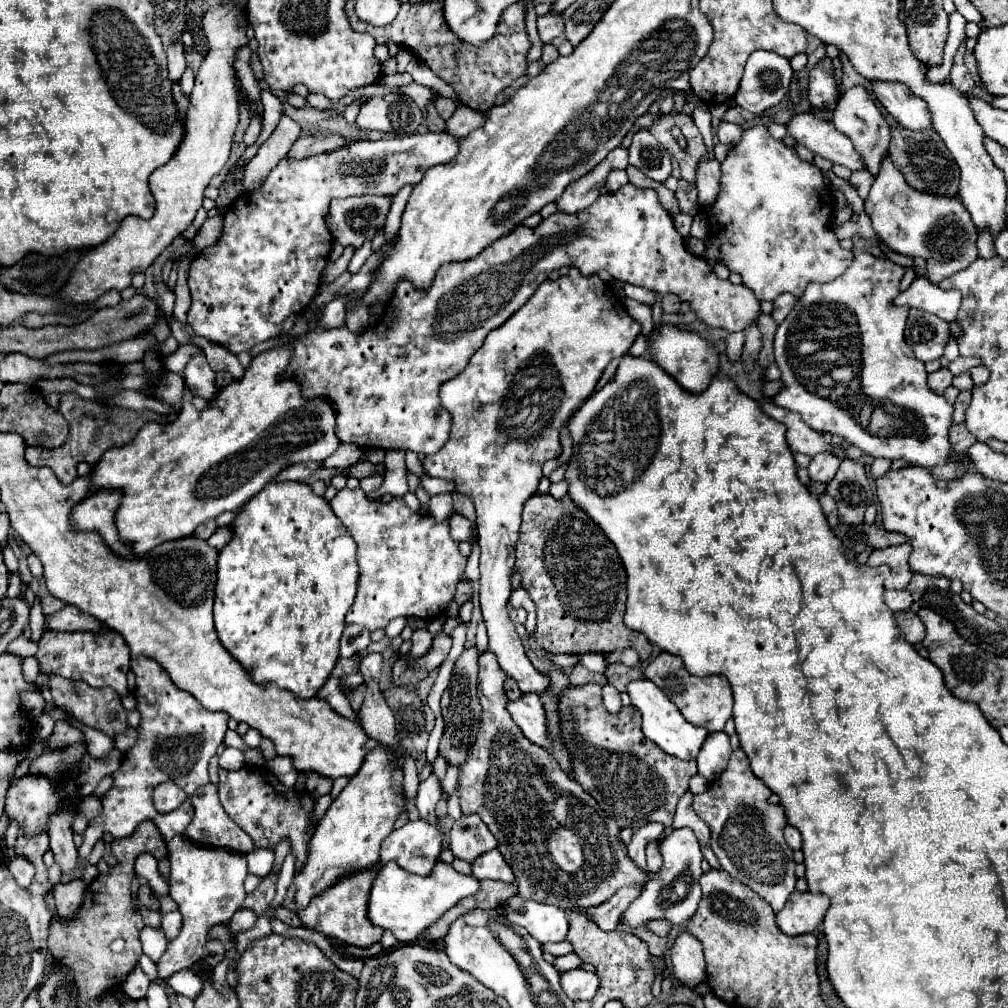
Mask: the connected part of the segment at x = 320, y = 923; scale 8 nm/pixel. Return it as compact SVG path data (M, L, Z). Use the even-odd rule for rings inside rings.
M376 868L362 870L362 872L352 874L352 876L346 876L344 880L340 880L340 884L334 884L324 894L316 896L308 904L308 908L298 912L302 924L306 928L322 932L328 938L336 938L336 940L340 940L344 944L352 944L352 946L358 946L358 948L368 948L368 946L380 942L384 930L372 926L372 922L368 922L368 916L366 916L368 892L372 888L374 878L376 878Z

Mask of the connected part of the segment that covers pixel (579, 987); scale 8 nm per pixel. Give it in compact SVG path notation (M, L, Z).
M582 968L578 970L568 970L560 976L562 990L568 994L572 1000L592 1000L592 996L600 988L600 978L594 972L586 972Z

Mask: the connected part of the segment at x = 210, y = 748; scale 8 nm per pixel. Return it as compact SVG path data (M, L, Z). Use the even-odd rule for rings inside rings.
M136 656L130 660L130 668L132 672L136 674L136 700L138 700L138 712L140 712L140 724L138 724L138 740L136 744L126 752L120 768L112 774L114 778L114 784L112 788L102 796L102 812L100 816L96 816L94 820L88 822L88 828L84 832L84 842L82 846L78 848L78 854L82 858L86 858L94 844L108 832L112 834L114 838L128 838L132 836L132 832L136 830L136 826L144 820L152 820L160 834L164 836L164 842L170 842L176 834L182 834L186 830L186 826L192 822L192 816L194 816L194 806L192 806L192 800L190 796L204 784L208 784L208 762L210 758L216 754L218 746L222 744L224 740L224 734L228 730L228 714L226 712L210 712L206 710L192 694L180 690L172 680L170 676L164 672L164 668L154 662L152 658L146 658L146 656ZM162 782L174 782L178 784L186 794L188 794L188 800L172 810L170 814L160 814L154 804L152 804L152 792L158 784Z

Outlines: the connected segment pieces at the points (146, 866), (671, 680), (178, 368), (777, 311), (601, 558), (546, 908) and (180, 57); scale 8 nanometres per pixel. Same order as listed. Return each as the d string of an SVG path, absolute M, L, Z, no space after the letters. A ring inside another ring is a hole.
M140 854L136 860L136 874L144 880L148 880L150 888L156 890L160 896L168 896L168 884L166 880L160 876L158 866L156 866L156 858L152 854Z
M662 652L658 654L644 670L644 676L652 680L684 714L684 718L696 726L706 728L708 732L724 730L726 720L732 716L732 690L724 676L706 676L698 678L688 674L680 656Z
M180 344L175 352L164 357L165 368L171 372L182 374L190 357L199 352L203 351L193 344Z
M780 294L776 300L774 300L774 310L772 310L772 318L780 324L788 312L794 308L797 298L792 294Z
M534 494L526 500L522 512L514 572L522 570L522 588L536 604L536 642L550 654L610 654L634 648L646 662L652 644L624 624L626 570L616 546L582 508L568 512L566 506L576 504L568 496L554 500L550 494Z
M518 894L504 902L502 916L508 922L526 928L540 944L562 942L568 932L568 918L562 908L536 900L526 900Z
M178 40L176 44L172 44L168 50L168 74L172 82L178 82L180 76L186 70L186 58L184 58L184 44Z

